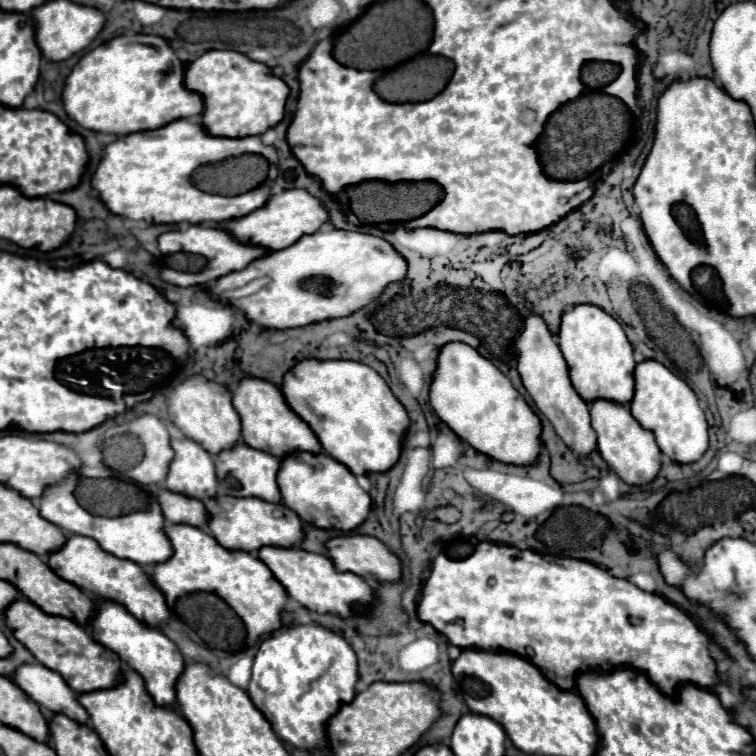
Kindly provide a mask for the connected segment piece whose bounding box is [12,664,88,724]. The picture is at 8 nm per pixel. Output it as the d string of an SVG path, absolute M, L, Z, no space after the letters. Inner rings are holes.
M22 664L12 674L12 680L42 708L64 714L80 724L88 720L88 712L78 704L78 694L68 688L58 672L42 664Z

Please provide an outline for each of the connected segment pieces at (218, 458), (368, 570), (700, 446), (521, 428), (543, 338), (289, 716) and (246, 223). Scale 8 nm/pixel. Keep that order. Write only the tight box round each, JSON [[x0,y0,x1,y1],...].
[[214,442,280,502],[326,536,400,582],[628,360,708,464],[430,342,540,464],[516,314,596,456],[248,624,356,750],[224,188,328,250]]

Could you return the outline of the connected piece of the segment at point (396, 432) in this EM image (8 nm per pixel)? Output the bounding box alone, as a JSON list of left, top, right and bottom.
[280,358,408,474]

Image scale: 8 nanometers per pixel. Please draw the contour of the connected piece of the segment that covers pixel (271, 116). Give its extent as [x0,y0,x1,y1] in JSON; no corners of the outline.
[184,50,288,138]

